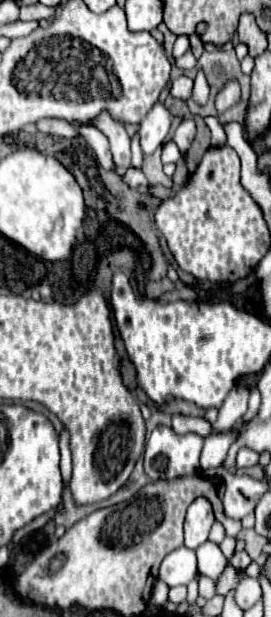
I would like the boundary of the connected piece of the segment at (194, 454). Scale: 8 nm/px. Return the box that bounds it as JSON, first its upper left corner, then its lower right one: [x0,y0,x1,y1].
[144,426,202,478]

